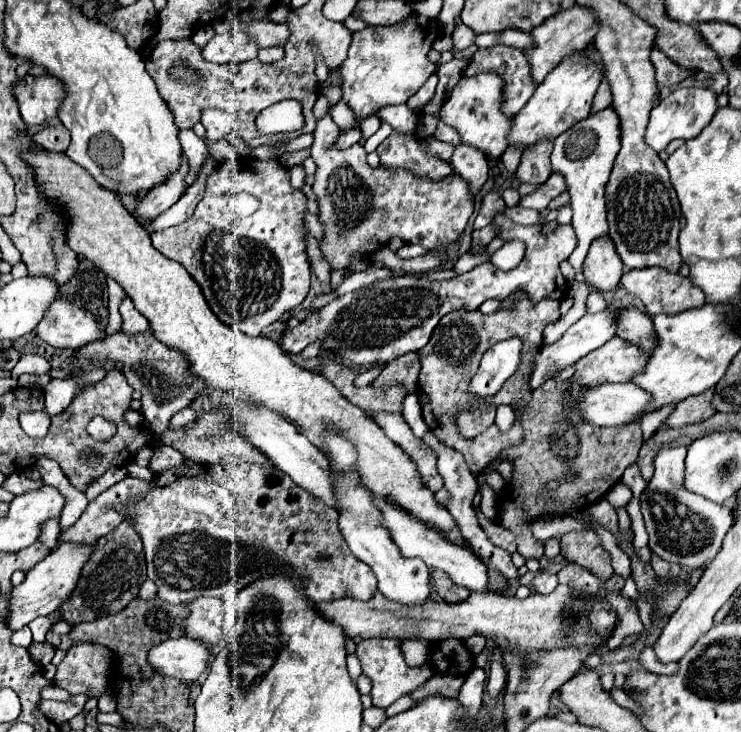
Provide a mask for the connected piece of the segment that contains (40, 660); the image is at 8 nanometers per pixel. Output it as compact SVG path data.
M44 641L44 643L32 643L32 645L28 647L28 651L30 651L32 659L34 659L40 667L46 667L46 665L52 661L52 657L54 657L56 647Z

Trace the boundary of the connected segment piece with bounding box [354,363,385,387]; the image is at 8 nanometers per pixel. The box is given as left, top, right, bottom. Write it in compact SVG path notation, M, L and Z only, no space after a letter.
M380 363L380 365L375 365L374 367L368 369L367 371L358 374L354 381L354 385L356 387L364 387L370 385L372 381L374 381L374 379L378 377L384 365L385 363Z

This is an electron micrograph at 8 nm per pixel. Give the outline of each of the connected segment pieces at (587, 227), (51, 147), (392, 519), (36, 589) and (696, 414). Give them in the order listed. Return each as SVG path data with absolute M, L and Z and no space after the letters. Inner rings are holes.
M612 107L592 113L586 121L572 125L568 131L564 131L564 135L558 135L554 139L552 171L560 173L566 179L566 185L570 189L570 207L574 211L572 227L576 231L578 245L572 251L572 255L568 257L568 261L576 271L576 281L586 283L582 274L582 261L588 253L590 243L598 237L608 237L604 187L610 177L610 169L614 165L618 151L620 151L620 127L618 127L618 115L614 113Z
M46 127L36 133L36 143L48 147L48 151L66 151L70 143L70 135L66 127Z
M374 497L378 509L382 511L382 525L392 533L394 543L400 547L404 557L420 557L430 569L440 569L444 573L450 575L450 579L460 585L466 587L468 591L476 591L476 593L488 593L488 569L482 563L482 559L470 549L470 547L460 547L460 545L452 545L448 541L444 541L436 531L424 527L418 519L412 519L408 513L402 513L400 507L388 503L384 497Z
M60 543L46 559L42 559L38 565L34 565L34 569L30 569L26 573L26 579L12 589L8 627L12 627L16 631L16 629L28 625L32 619L56 611L64 603L64 599L68 599L68 595L74 591L74 587L80 579L84 561L88 561L88 555L92 555L92 547L94 547L94 543L88 543L88 545L86 543Z
M708 389L700 395L692 395L684 401L680 401L674 409L674 413L664 421L668 427L682 427L688 423L700 423L708 417L708 409L712 407L714 389Z

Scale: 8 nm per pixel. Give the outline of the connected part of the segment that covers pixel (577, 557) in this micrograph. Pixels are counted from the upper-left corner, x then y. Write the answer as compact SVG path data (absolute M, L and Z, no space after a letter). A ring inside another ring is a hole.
M590 529L570 531L568 537L562 537L562 555L568 561L586 567L600 579L612 577L610 555L600 547L596 533Z

